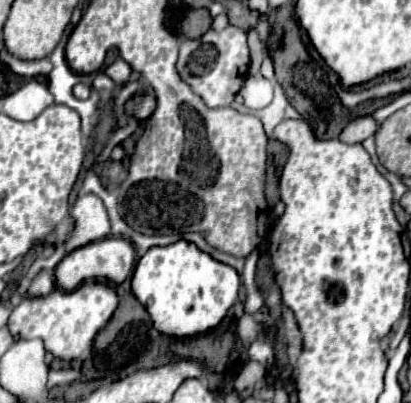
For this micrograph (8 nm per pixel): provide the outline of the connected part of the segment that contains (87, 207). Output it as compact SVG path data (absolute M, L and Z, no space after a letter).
M96 194L78 196L78 200L72 204L70 214L76 222L76 230L72 238L66 242L66 254L94 240L102 240L110 234L110 222L108 222L106 208Z

